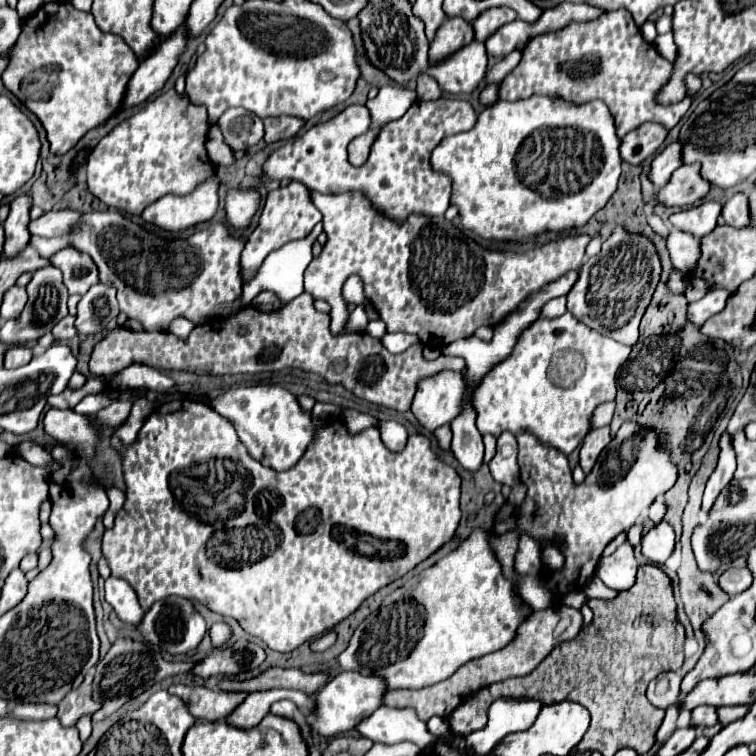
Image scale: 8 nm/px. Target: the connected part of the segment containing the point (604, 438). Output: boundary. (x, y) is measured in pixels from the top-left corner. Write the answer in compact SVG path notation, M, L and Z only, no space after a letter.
M603 426L603 428L593 428L585 438L583 438L583 444L581 444L581 468L585 474L591 472L595 460L599 458L601 450L611 442L611 436L609 436L609 426Z

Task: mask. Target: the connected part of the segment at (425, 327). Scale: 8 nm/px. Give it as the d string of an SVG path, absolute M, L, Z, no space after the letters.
M311 192L313 194L313 204L317 206L317 210L323 214L323 230L327 234L327 242L321 250L319 256L313 258L313 262L309 264L307 272L305 272L305 290L313 296L314 300L325 300L330 306L330 330L333 335L343 335L343 326L349 318L349 310L347 310L347 304L345 300L341 298L342 287L346 276L349 274L357 274L363 278L363 284L365 284L365 296L371 300L373 308L377 310L377 314L381 316L381 320L387 324L387 332L407 332L407 334L417 334L421 338L421 342L425 346L437 346L437 348L443 348L459 338L469 338L475 334L477 328L481 326L497 326L503 318L507 318L511 312L515 312L533 292L541 290L545 284L549 282L555 282L557 278L565 276L569 270L579 270L583 266L583 258L585 258L585 248L589 244L589 236L587 234L575 234L575 236L567 236L559 242L549 242L549 244L543 244L541 248L535 248L535 250L529 250L529 252L523 252L523 254L517 254L517 252L491 252L491 250L485 250L481 248L477 242L473 242L471 238L467 238L457 226L453 226L451 222L447 222L443 216L439 218L425 218L425 216L409 216L403 224L397 224L389 218L385 218L383 214L377 214L371 206L369 206L369 200L363 198L361 194L333 194L333 196L325 196L325 194L319 194L319 192Z

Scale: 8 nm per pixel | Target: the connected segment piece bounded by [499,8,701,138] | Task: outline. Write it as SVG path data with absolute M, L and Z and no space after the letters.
M619 8L619 10L603 12L595 20L571 22L569 26L565 26L557 32L547 32L547 34L541 34L541 36L535 36L533 40L529 40L517 68L511 70L503 78L501 88L499 88L499 98L501 100L519 100L519 98L529 98L531 94L539 94L539 96L549 96L549 98L561 98L561 100L573 102L573 104L603 100L615 118L617 136L623 138L625 134L639 128L645 122L659 122L667 130L671 130L681 120L681 116L689 110L693 94L701 88L701 78L697 74L685 76L685 86L687 86L689 94L679 104L663 108L655 102L657 90L669 80L672 71L673 65L667 58L653 44L643 40L641 28L637 28L633 18L629 18L629 12Z

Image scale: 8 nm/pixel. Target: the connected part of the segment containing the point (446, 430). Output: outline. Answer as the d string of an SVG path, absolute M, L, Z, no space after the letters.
M445 424L445 426L437 428L433 434L435 434L435 438L437 438L437 446L439 446L443 452L451 452L451 426Z

